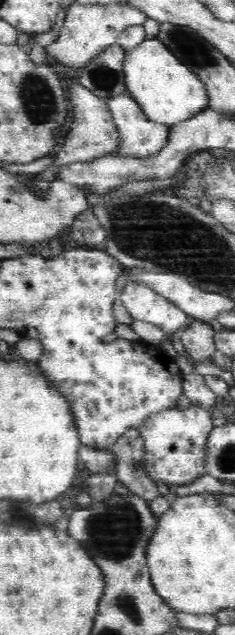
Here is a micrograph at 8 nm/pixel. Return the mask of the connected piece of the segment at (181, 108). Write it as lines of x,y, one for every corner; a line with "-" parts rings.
157,37
144,40
135,48
127,50
124,73
128,94
141,105
151,120
173,125
209,110
206,86

